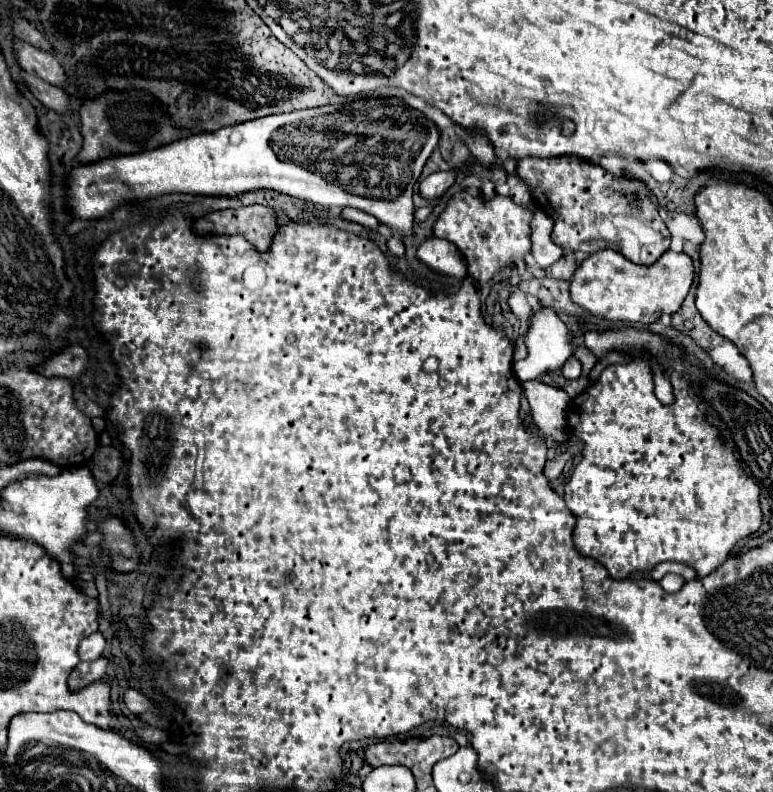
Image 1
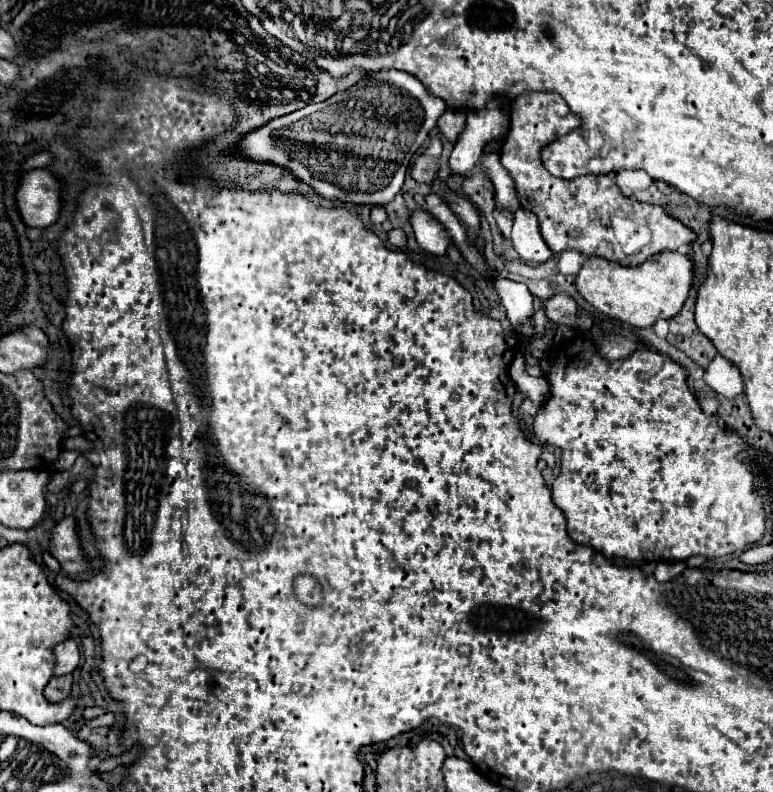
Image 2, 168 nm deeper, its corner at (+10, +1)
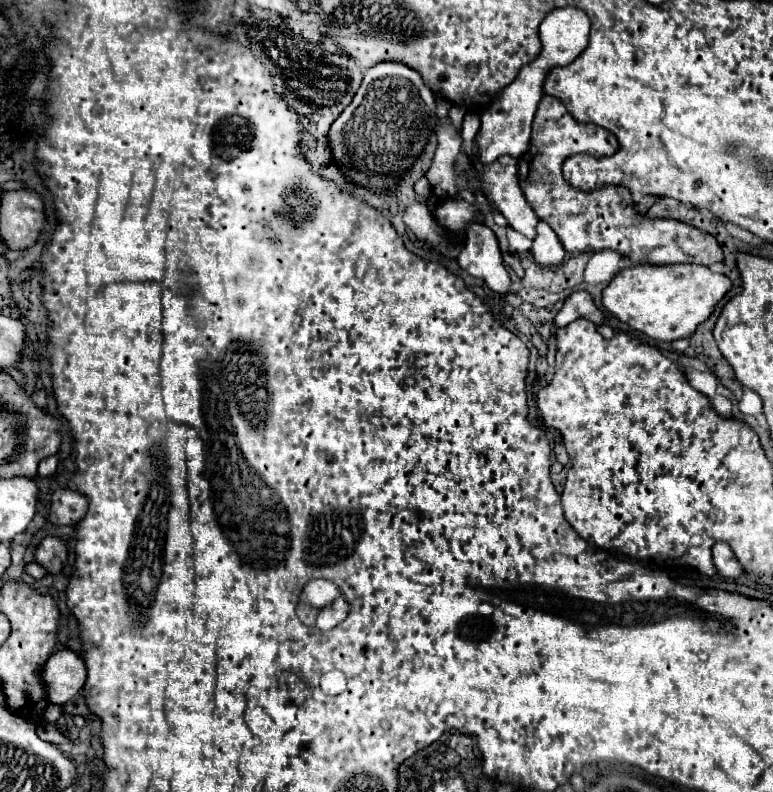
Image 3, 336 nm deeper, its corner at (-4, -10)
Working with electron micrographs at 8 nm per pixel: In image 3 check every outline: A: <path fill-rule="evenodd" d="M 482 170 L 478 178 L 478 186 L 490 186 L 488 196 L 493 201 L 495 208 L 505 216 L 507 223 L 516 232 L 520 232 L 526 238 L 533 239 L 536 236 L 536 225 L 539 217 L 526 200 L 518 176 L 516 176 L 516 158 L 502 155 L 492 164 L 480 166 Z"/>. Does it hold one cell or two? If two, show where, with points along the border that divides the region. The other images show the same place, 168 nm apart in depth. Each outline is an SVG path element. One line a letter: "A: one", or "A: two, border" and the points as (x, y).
A: one

